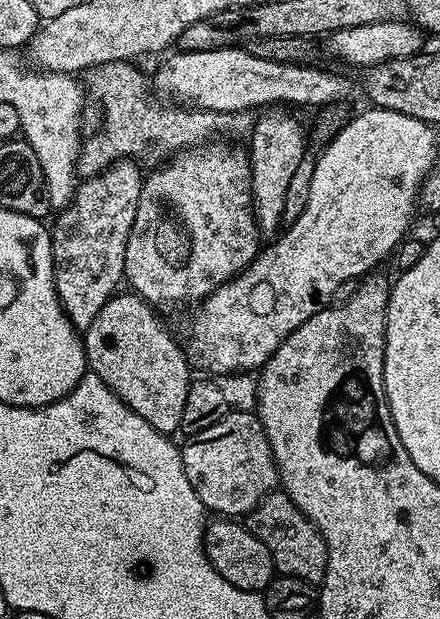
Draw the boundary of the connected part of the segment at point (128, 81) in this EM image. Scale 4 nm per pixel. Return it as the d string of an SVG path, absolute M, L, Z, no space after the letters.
M120 59L107 61L84 72L83 87L97 124L90 135L88 132L84 136L81 144L77 174L82 180L102 175L118 161L160 165L179 151L196 149L218 137L229 137L225 135L244 136L252 128L255 119L247 111L202 111L174 105L160 98L153 99L150 80L149 83L145 80L144 73L137 66L136 62Z

